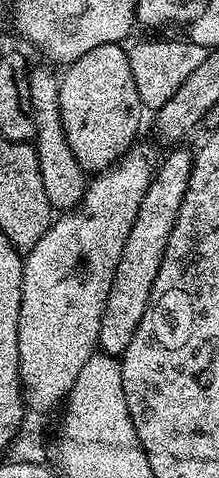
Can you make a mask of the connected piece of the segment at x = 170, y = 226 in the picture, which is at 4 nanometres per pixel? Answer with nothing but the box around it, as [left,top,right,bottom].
[99,148,194,355]

